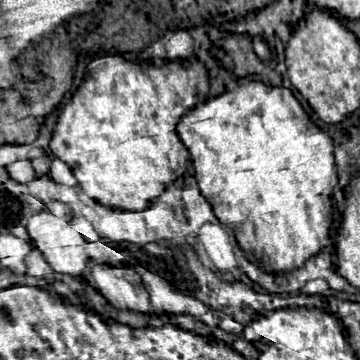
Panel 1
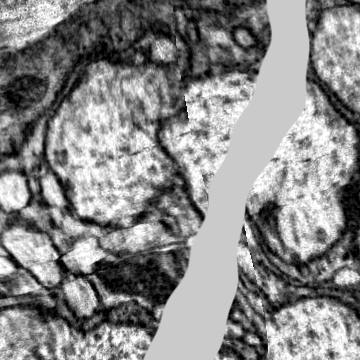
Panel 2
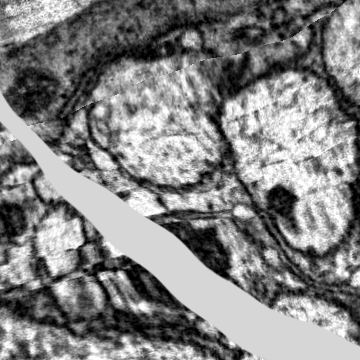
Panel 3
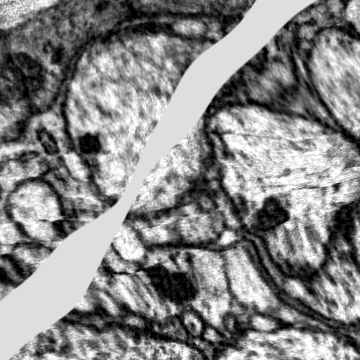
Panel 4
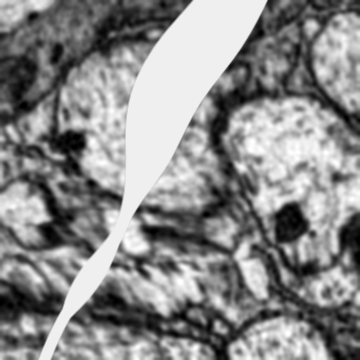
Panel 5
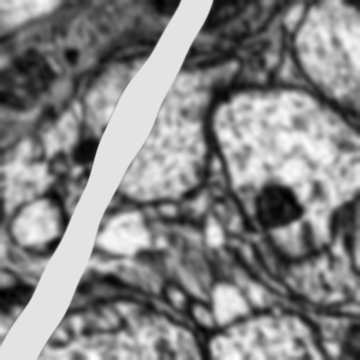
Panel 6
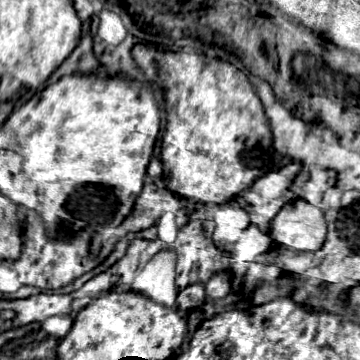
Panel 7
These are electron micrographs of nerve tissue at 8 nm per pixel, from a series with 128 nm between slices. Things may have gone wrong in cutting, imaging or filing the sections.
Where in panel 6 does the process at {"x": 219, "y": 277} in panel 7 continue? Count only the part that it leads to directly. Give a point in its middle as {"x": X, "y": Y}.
{"x": 179, "y": 300}

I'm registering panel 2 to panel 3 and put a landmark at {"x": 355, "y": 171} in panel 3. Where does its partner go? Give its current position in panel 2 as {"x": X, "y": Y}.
{"x": 348, "y": 175}

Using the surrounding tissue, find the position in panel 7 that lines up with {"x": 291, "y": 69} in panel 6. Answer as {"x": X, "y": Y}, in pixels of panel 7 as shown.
{"x": 79, "y": 58}

